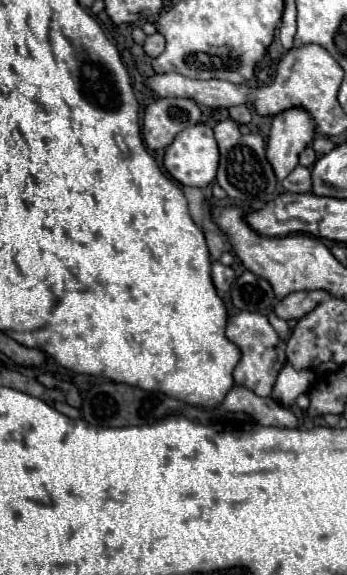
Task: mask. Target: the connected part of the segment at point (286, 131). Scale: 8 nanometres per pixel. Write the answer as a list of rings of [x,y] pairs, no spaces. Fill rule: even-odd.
[[[291,107],[273,117],[267,159],[279,179],[285,179],[299,163],[299,153],[313,141],[315,121],[303,107]]]

